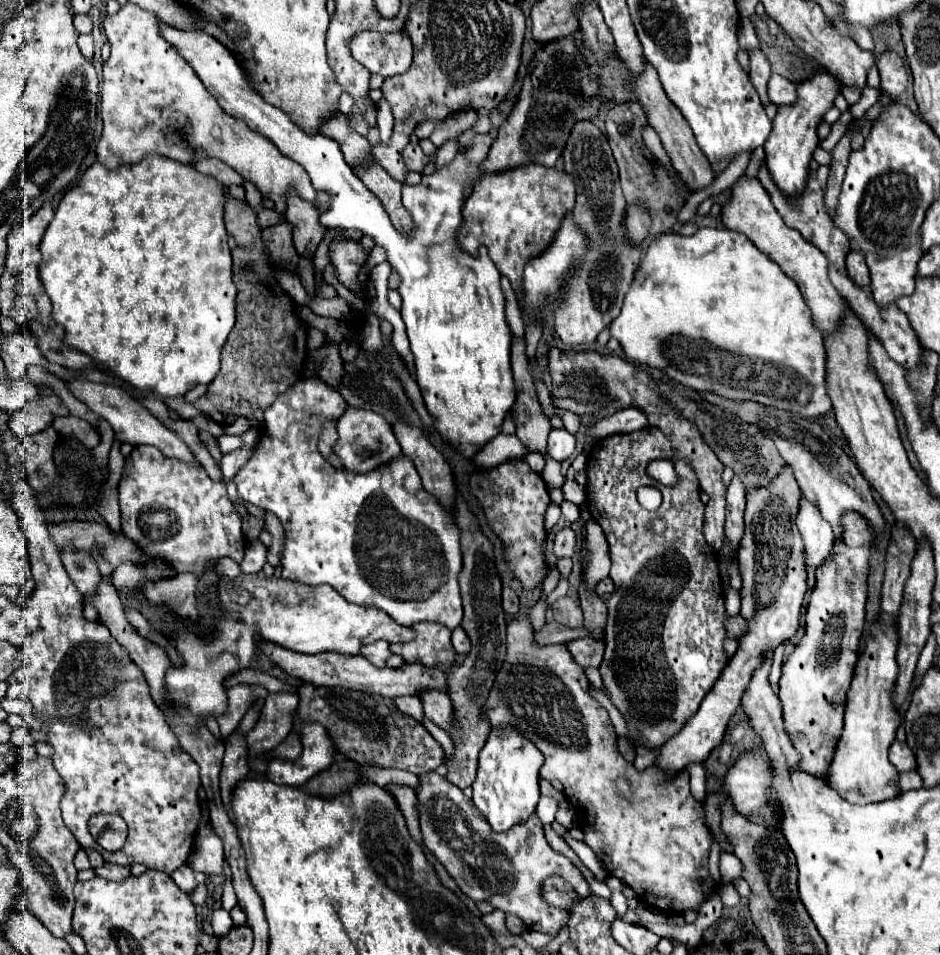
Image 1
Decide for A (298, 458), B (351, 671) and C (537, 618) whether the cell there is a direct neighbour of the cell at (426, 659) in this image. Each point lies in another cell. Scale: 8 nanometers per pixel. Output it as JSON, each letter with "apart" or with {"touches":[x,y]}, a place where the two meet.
{"A":{"touches":[435,623]},"B":{"touches":[428,666]},"C":"apart"}

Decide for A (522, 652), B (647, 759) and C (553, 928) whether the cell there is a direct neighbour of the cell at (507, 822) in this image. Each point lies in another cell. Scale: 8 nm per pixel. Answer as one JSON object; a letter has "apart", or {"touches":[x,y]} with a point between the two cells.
{"A":{"touches":[530,740]},"B":"apart","C":{"touches":[489,822]}}

